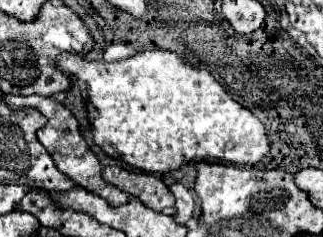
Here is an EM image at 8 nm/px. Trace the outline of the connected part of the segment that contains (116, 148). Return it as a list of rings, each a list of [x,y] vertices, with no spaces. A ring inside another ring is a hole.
[[[152,49],[152,51],[142,51],[134,57],[128,57],[124,61],[118,61],[118,63],[106,63],[106,61],[88,61],[80,56],[78,53],[64,52],[58,55],[56,58],[57,66],[65,71],[72,79],[76,79],[78,83],[82,81],[84,85],[88,85],[90,89],[90,103],[88,103],[88,119],[92,123],[92,133],[94,133],[94,141],[96,145],[100,145],[104,149],[106,155],[130,165],[130,167],[136,167],[140,171],[146,171],[146,173],[166,173],[166,171],[174,171],[174,169],[180,169],[182,165],[190,163],[190,161],[222,161],[222,163],[230,163],[230,165],[256,165],[258,161],[262,161],[268,151],[270,151],[270,141],[268,141],[268,135],[266,135],[266,129],[262,125],[262,121],[252,113],[248,111],[246,107],[242,107],[238,101],[234,101],[226,91],[224,87],[210,75],[210,71],[204,71],[204,69],[196,69],[192,65],[188,65],[180,55],[172,53],[172,51],[166,51],[166,49]]]

